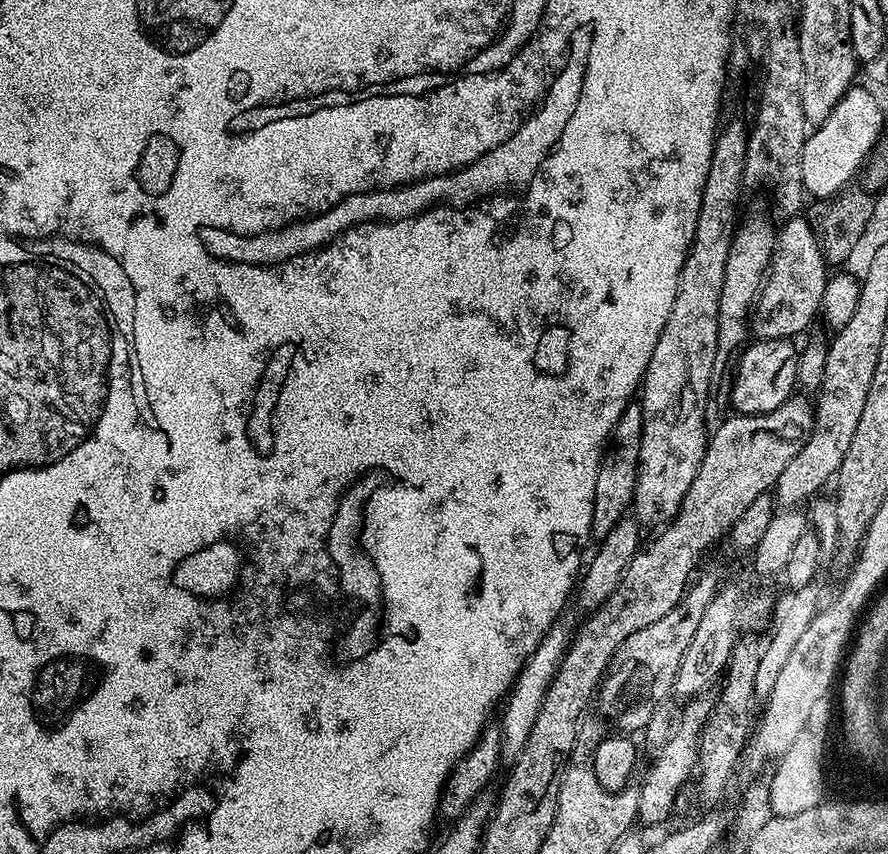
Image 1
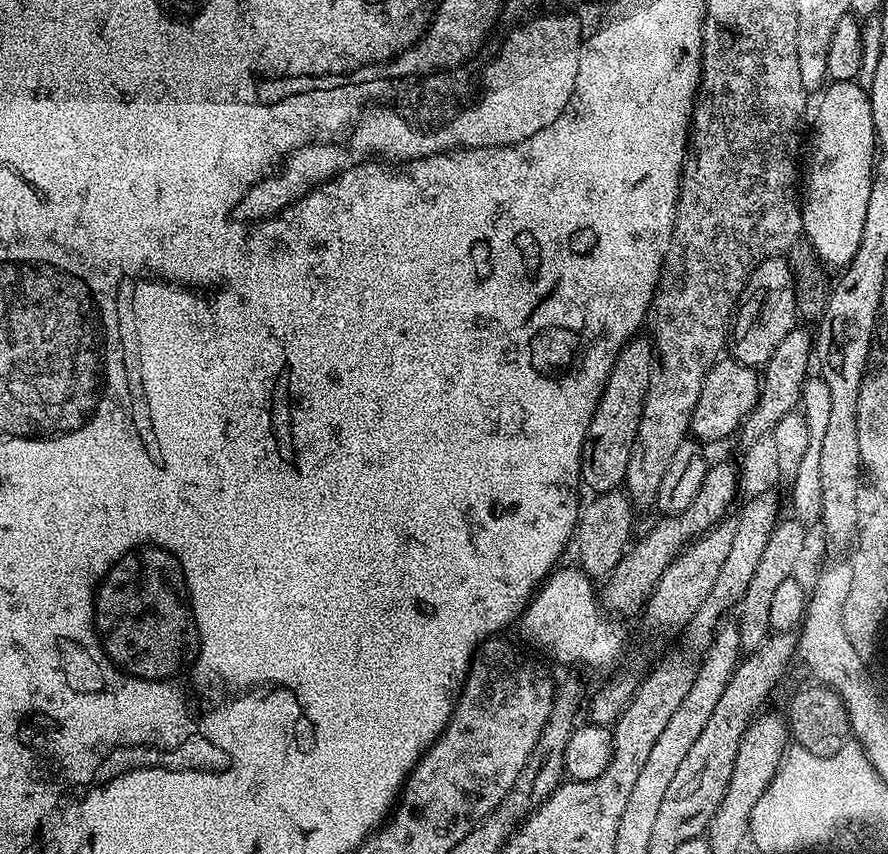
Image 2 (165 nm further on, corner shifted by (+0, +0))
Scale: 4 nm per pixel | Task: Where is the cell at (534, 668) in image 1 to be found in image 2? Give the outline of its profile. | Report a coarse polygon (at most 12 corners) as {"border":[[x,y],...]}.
{"border":[[627,491],[591,497],[576,521],[578,566],[593,581],[618,566],[632,536]]}

